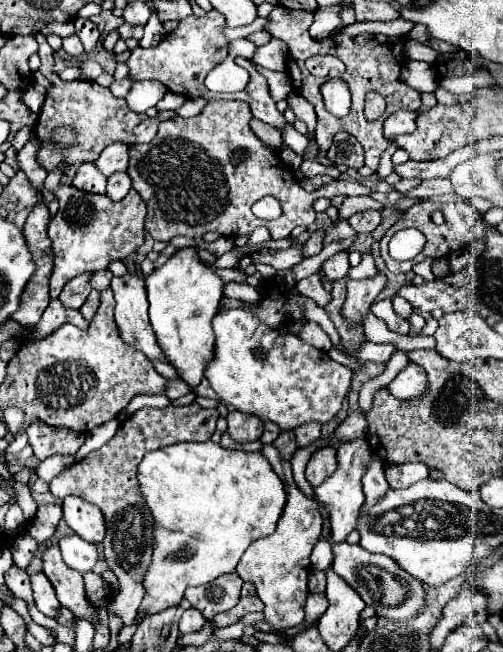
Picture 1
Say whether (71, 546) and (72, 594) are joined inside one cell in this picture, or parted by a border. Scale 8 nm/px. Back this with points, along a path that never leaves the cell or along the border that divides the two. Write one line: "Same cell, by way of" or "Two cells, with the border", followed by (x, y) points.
Two cells, with the border (57, 545), (60, 547), (64, 562), (70, 568), (83, 575)

